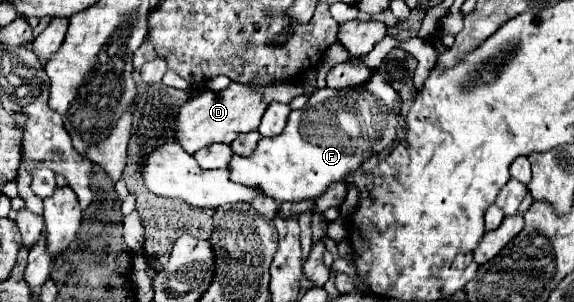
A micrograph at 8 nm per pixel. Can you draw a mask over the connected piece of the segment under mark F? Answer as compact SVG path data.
M378 71L364 85L346 89L316 89L306 107L292 111L284 131L276 139L260 139L252 157L234 153L230 167L232 181L258 185L268 197L282 201L316 201L332 183L346 181L348 173L360 167L362 155L380 155L398 141L398 113L394 107L400 95Z

